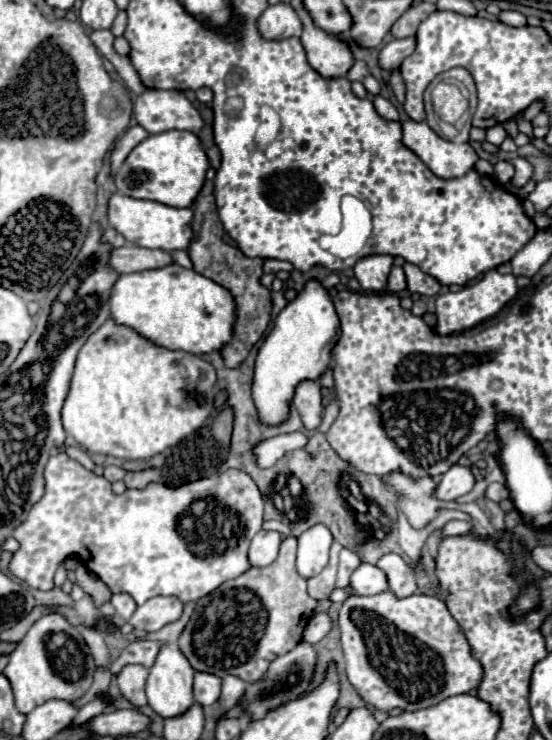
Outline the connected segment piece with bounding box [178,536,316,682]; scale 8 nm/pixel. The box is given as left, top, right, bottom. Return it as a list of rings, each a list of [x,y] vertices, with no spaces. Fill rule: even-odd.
[[[288,536],[270,566],[250,568],[196,602],[196,610],[178,638],[178,648],[194,670],[220,678],[232,674],[244,682],[256,682],[276,656],[290,652],[302,640],[316,600],[308,596],[306,578],[296,572],[294,560],[296,538]]]

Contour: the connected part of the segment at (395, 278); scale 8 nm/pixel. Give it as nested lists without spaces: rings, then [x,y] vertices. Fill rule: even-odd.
[[[394,266],[392,272],[390,272],[390,278],[388,278],[388,290],[390,292],[400,292],[406,288],[406,276],[404,276],[404,270],[400,266]]]

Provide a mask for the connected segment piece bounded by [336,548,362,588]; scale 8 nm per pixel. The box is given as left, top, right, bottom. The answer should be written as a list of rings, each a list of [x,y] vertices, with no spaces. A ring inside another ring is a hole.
[[[344,548],[340,552],[340,564],[338,564],[338,578],[336,578],[336,586],[338,588],[346,588],[350,584],[350,576],[352,572],[362,564],[362,560],[356,556],[356,552]]]

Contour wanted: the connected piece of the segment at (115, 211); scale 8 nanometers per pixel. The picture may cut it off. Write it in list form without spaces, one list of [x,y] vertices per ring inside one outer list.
[[[114,194],[108,204],[110,224],[130,242],[144,248],[160,248],[166,252],[186,250],[192,240],[192,210],[190,208],[172,208],[152,200],[138,200],[122,194]]]

